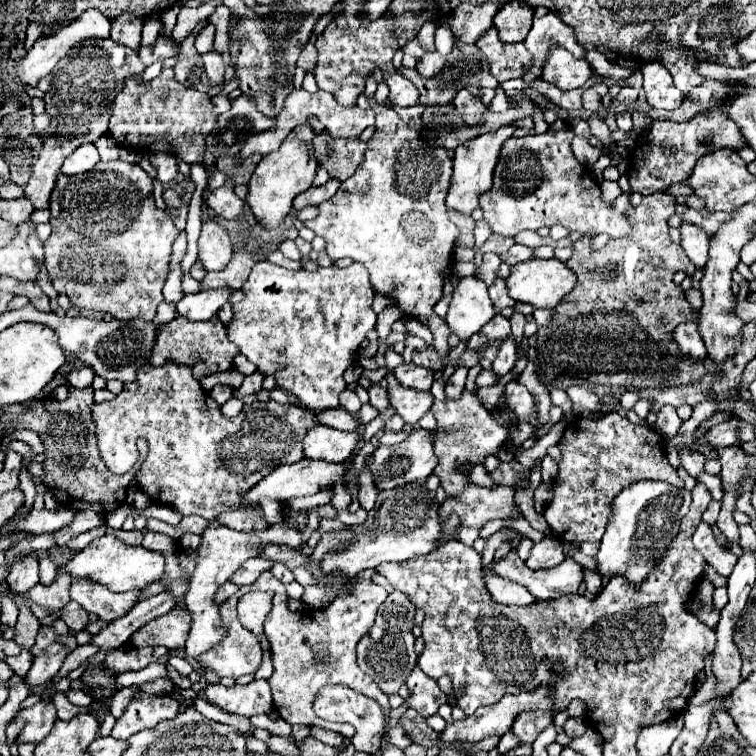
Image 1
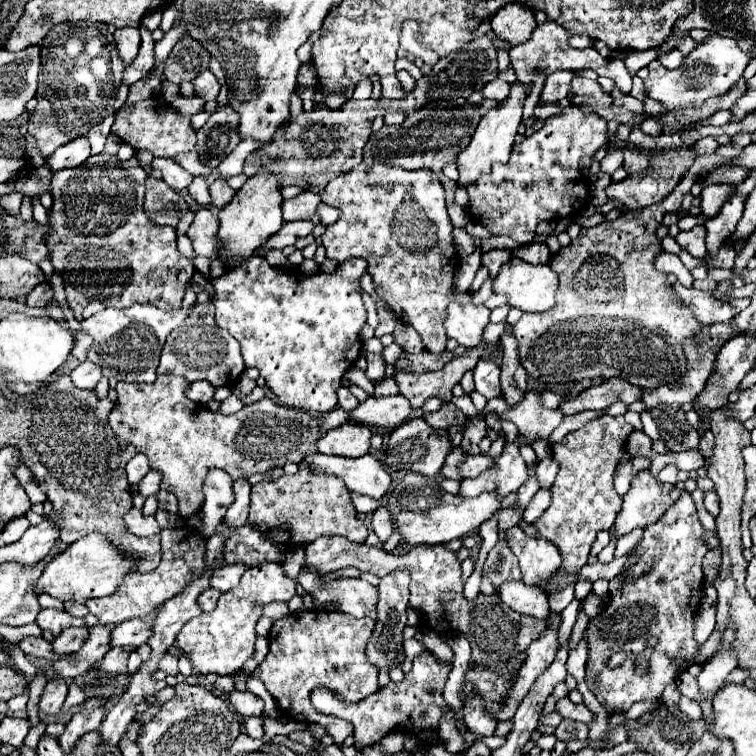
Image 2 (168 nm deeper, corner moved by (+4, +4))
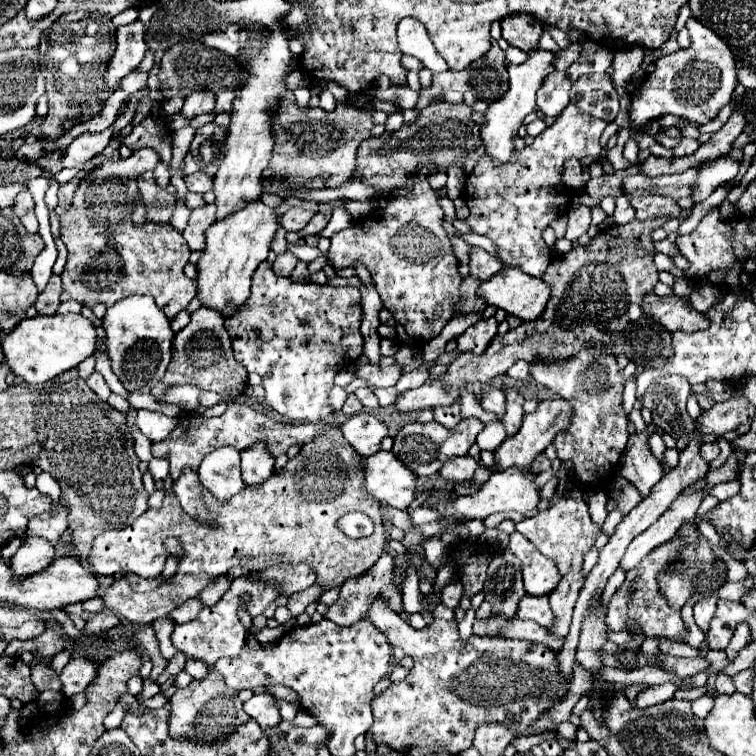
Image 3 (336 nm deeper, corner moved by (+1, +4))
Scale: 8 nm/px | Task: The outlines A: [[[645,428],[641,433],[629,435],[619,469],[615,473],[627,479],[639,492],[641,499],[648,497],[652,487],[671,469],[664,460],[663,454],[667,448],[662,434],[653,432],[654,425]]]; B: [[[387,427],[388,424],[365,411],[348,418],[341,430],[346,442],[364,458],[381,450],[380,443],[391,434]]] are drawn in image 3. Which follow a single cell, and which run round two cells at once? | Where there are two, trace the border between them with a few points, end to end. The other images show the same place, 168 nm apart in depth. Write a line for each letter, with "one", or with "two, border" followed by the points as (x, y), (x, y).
A: two, border (653, 432), (648, 437), (647, 444), (664, 472)
B: one

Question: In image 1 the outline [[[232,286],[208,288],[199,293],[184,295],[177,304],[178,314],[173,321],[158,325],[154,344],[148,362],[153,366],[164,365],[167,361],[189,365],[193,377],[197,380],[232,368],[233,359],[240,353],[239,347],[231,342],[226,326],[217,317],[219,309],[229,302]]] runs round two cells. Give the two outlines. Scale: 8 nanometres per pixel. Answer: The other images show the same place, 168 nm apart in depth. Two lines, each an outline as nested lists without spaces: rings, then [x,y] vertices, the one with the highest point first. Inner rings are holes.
[[[222,286],[201,290],[192,295],[185,294],[177,304],[178,314],[191,321],[207,321],[229,302],[233,291],[235,289],[232,286]]]
[[[177,314],[173,321],[158,325],[154,344],[148,362],[153,366],[164,365],[167,361],[189,365],[197,380],[232,368],[233,359],[239,354],[239,347],[231,342],[226,326],[217,314],[207,321],[191,321]]]

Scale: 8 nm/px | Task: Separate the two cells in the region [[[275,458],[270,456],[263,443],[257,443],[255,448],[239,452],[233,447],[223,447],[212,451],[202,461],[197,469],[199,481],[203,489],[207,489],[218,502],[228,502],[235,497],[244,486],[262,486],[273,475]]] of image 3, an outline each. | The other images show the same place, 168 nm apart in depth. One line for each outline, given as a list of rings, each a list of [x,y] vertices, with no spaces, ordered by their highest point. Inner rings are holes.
[[[263,443],[241,452],[241,476],[245,486],[262,486],[273,475],[274,461]]]
[[[233,447],[212,451],[197,469],[203,489],[207,489],[218,502],[228,502],[244,489],[241,476],[241,452]]]

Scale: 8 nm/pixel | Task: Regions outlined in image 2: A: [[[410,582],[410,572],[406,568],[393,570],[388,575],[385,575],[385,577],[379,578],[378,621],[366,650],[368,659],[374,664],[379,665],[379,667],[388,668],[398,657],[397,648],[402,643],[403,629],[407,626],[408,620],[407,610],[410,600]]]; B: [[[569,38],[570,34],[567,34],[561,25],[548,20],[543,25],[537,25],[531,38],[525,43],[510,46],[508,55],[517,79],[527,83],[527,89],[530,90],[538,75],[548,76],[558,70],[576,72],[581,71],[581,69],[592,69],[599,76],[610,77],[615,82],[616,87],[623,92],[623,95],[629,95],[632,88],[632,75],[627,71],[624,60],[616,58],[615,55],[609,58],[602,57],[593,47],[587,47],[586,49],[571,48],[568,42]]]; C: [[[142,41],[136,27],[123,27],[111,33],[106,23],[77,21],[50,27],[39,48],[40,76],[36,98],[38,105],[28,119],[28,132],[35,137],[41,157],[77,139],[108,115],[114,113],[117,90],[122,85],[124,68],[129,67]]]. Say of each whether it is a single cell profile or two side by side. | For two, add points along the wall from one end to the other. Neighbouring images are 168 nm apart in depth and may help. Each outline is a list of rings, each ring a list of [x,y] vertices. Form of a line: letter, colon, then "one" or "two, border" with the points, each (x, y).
A: one
B: one
C: two, border (113, 33), (113, 44), (124, 67)

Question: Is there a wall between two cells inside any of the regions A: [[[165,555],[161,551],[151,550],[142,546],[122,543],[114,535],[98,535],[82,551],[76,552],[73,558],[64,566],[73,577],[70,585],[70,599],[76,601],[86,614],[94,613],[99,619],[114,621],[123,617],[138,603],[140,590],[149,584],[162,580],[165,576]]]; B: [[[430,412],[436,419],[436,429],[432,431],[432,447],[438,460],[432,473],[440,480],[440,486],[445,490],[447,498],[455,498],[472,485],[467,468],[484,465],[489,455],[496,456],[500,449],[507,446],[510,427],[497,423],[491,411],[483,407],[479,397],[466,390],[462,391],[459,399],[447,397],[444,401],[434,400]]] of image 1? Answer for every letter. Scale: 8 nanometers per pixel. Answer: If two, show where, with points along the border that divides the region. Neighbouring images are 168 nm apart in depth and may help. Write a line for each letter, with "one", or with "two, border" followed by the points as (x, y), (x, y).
A: two, border (73, 577), (87, 576), (104, 584), (114, 592), (124, 592), (131, 589), (139, 590)
B: one

